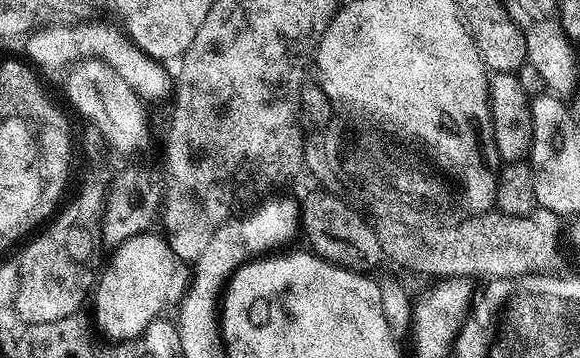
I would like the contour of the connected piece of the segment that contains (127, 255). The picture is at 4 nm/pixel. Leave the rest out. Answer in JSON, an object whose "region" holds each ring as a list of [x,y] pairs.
{"region":[[[145,232],[142,234],[135,234],[130,240],[126,240],[123,242],[121,246],[115,247],[111,251],[112,259],[108,262],[108,267],[104,270],[104,275],[99,275],[98,281],[94,286],[94,302],[96,298],[96,320],[100,324],[101,328],[105,330],[106,333],[110,334],[114,340],[131,340],[135,337],[139,337],[140,333],[145,330],[149,326],[155,318],[161,317],[165,312],[164,305],[167,304],[168,301],[173,298],[173,300],[179,299],[181,295],[183,295],[186,289],[186,270],[182,265],[180,259],[174,256],[174,252],[168,246],[167,237],[161,236],[159,238],[158,235],[152,234],[153,232]]]}

